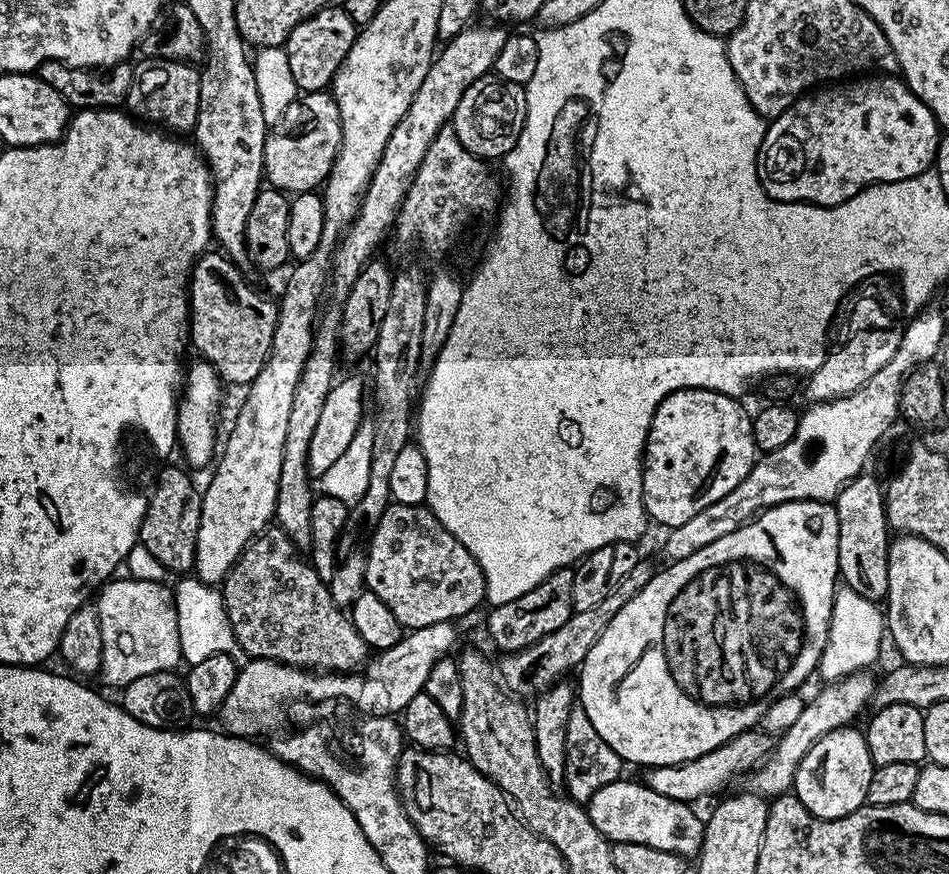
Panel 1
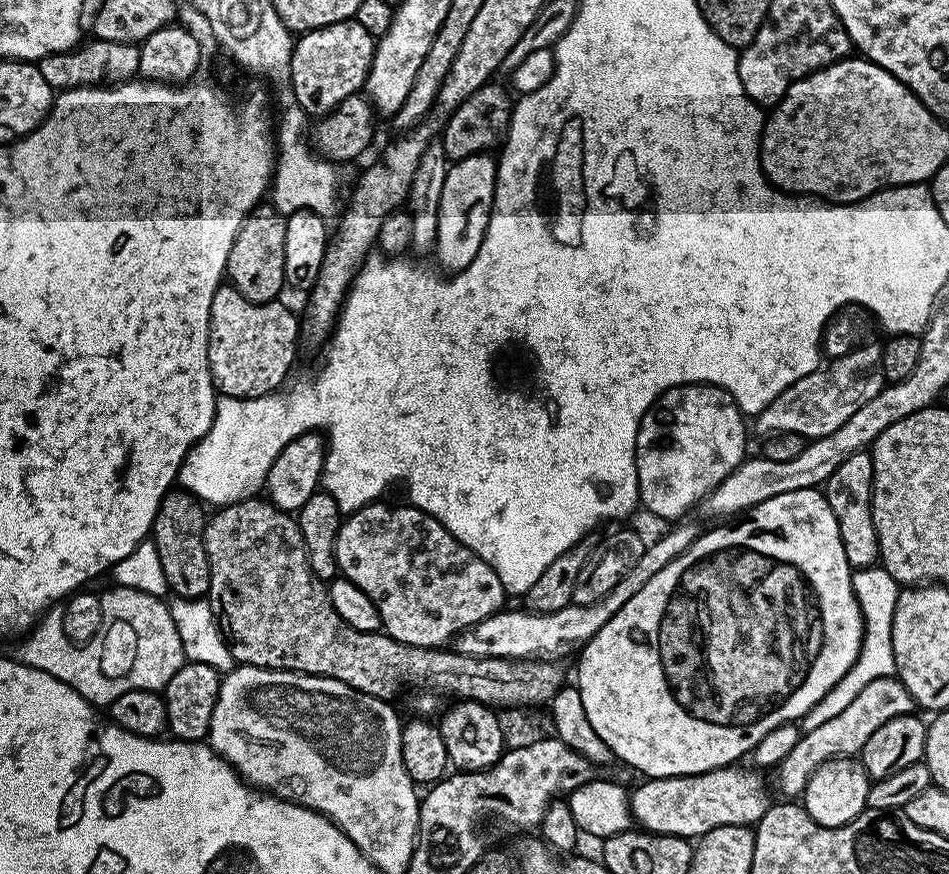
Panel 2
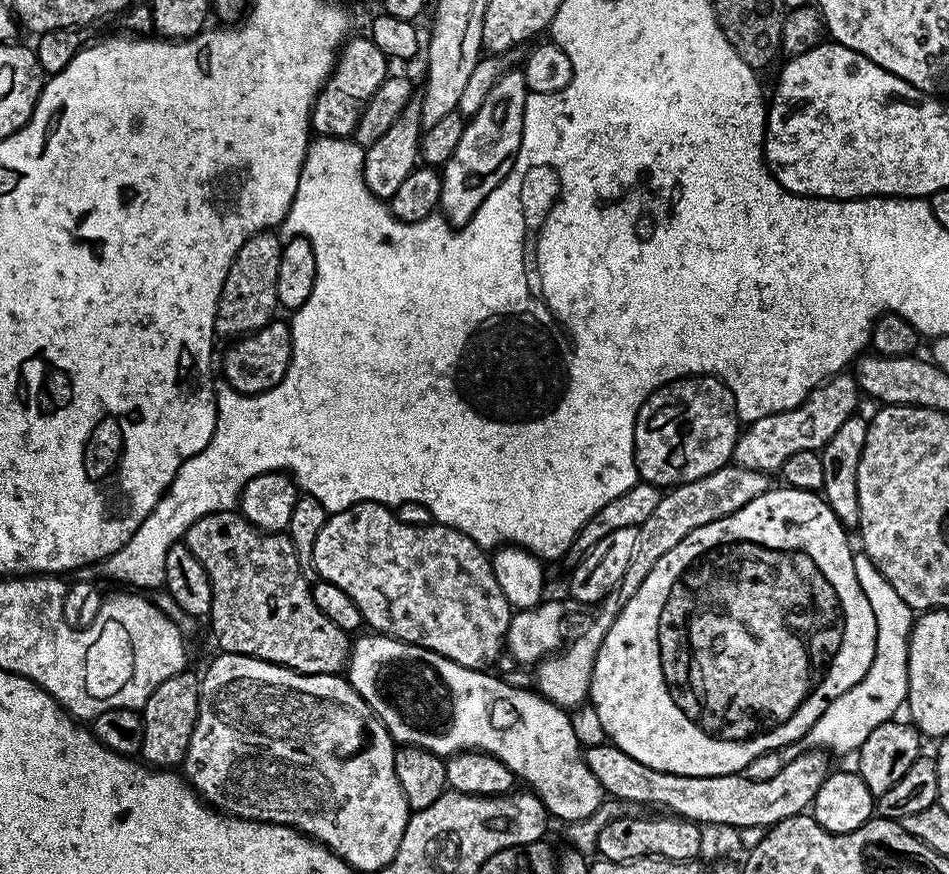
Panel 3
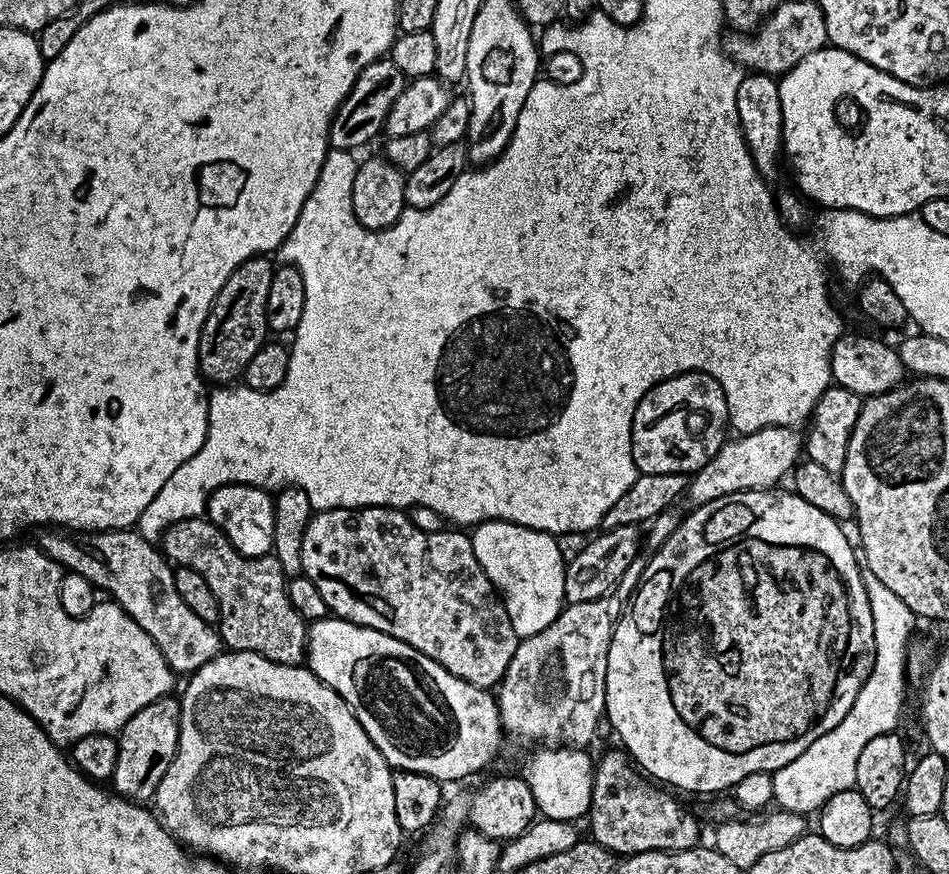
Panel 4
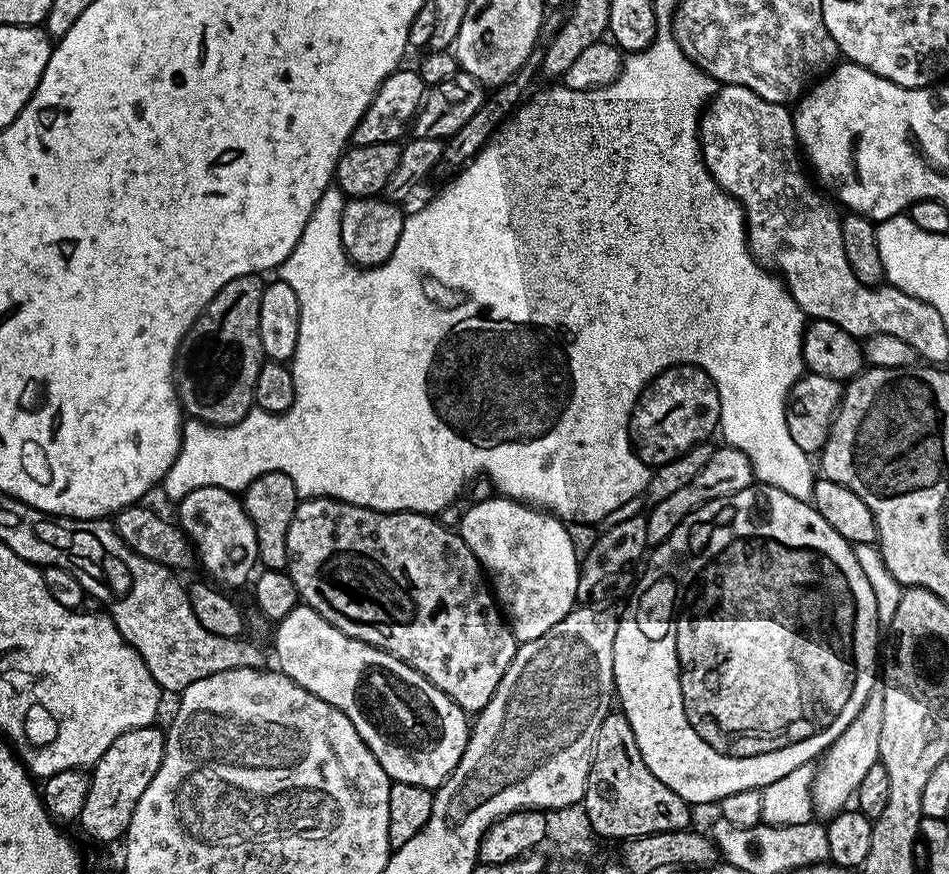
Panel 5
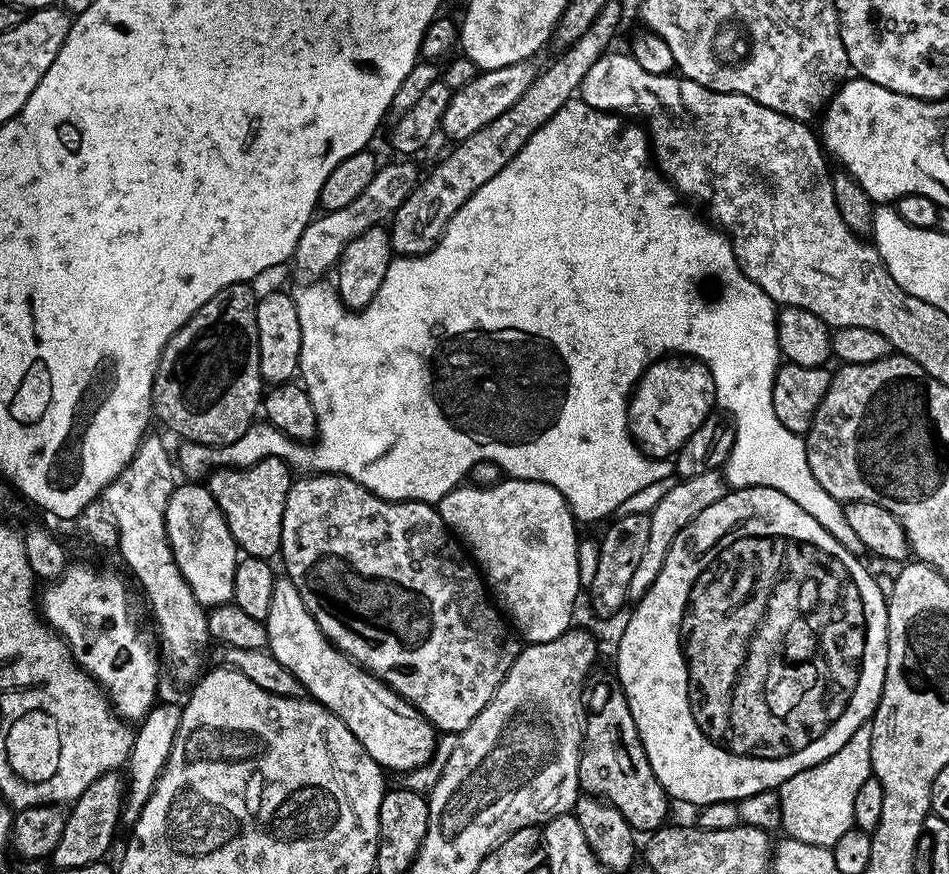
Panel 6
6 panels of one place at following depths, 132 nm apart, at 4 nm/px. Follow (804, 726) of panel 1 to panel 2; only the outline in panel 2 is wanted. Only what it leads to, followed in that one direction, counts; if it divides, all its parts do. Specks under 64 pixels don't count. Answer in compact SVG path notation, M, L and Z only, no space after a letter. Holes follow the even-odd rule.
M728 765L694 776L649 777L629 795L631 817L645 831L691 840L700 839L720 826L754 826L771 808L772 798L757 769L740 767L744 766Z

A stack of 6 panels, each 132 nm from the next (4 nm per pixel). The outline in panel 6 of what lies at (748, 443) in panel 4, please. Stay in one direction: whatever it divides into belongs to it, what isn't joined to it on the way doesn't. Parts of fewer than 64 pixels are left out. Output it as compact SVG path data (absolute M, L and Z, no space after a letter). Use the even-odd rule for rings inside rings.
M719 471L698 474L694 478L685 480L677 479L674 488L651 510L650 542L646 542L646 550L642 553L642 559L638 561L638 566L630 578L629 601L641 600L646 590L654 586L654 578L658 578L658 570L662 570L662 562L666 562L666 554L674 538L678 538L678 534L684 530L684 527L694 518L698 518L698 514L702 514L706 506L721 500L725 491L726 481Z

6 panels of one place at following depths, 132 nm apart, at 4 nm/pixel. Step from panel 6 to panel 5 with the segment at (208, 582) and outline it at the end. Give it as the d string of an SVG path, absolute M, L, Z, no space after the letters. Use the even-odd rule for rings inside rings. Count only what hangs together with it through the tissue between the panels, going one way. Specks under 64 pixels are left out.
M202 486L183 496L178 508L178 523L198 553L199 567L204 567L217 585L229 584L232 588L247 585L258 568L258 538L254 534L254 522L250 522L244 509L243 499L225 488Z

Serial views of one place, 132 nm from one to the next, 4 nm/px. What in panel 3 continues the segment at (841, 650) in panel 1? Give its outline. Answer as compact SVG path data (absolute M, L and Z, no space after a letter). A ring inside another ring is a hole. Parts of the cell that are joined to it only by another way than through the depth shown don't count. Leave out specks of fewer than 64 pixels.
M862 550L854 554L854 570L859 586L874 610L877 634L874 662L860 682L830 702L821 718L804 735L817 746L823 746L825 751L833 750L836 754L859 751L874 729L893 719L899 708L901 711L908 696L908 638L912 632L914 610L895 593Z

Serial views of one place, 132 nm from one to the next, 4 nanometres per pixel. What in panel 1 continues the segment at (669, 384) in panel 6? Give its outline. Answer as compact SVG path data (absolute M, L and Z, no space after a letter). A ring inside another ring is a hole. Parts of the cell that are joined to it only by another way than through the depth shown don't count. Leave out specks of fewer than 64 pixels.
M683 388L677 392L670 393L660 403L658 410L654 410L654 418L650 422L650 430L644 443L642 486L644 487L644 508L655 523L657 520L658 523L665 524L665 529L671 530L682 526L682 522L690 522L690 518L694 518L694 514L698 514L698 510L706 510L706 506L714 506L714 502L726 498L726 494L730 494L730 490L734 490L734 486L738 486L742 482L742 478L746 478L746 474L750 474L750 470L757 462L758 453L756 451L756 443L754 442L754 434L752 433L752 416L740 403L741 401L737 397L727 396L714 390Z

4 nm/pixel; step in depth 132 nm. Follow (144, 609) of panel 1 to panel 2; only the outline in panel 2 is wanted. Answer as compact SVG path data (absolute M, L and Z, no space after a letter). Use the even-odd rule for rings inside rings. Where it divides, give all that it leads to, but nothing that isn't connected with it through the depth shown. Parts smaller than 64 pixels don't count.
M112 586L108 593L100 596L102 626L98 634L94 634L92 640L87 640L85 644L79 646L69 640L62 626L63 607L58 604L53 605L41 615L40 620L25 635L26 640L16 653L17 659L22 664L40 669L66 682L96 706L106 706L122 698L122 694L130 694L130 690L160 692L168 685L170 678L174 678L178 669L186 663L182 642L179 641L178 630L175 628L174 618L171 617L169 605L160 599L159 595L150 592Z

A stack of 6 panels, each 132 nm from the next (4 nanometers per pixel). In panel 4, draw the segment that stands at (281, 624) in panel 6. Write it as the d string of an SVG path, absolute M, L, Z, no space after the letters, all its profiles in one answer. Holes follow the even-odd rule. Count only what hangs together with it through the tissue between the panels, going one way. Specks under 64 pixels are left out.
M333 616L313 621L308 629L306 662L309 671L312 671L322 682L329 684L347 702L352 713L358 718L359 725L365 730L370 740L378 746L379 752L386 758L389 767L394 770L424 773L441 782L460 780L478 773L497 754L500 748L500 739L505 739L506 733L500 722L500 705L497 697L489 689L479 688L454 674L450 674L440 663L434 662L432 658L427 658L421 651L414 650L414 646L406 646L406 642L382 634L373 628L358 626L356 623Z

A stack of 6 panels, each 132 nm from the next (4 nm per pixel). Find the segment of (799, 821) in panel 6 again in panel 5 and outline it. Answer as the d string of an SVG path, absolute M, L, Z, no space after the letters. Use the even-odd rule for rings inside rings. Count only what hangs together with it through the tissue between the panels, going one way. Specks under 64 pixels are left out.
M878 678L850 728L844 730L828 751L819 757L820 769L817 770L816 777L811 777L810 780L810 808L817 817L831 818L845 811L855 797L862 777L870 771L870 766L879 761L884 697L885 684L883 679Z

